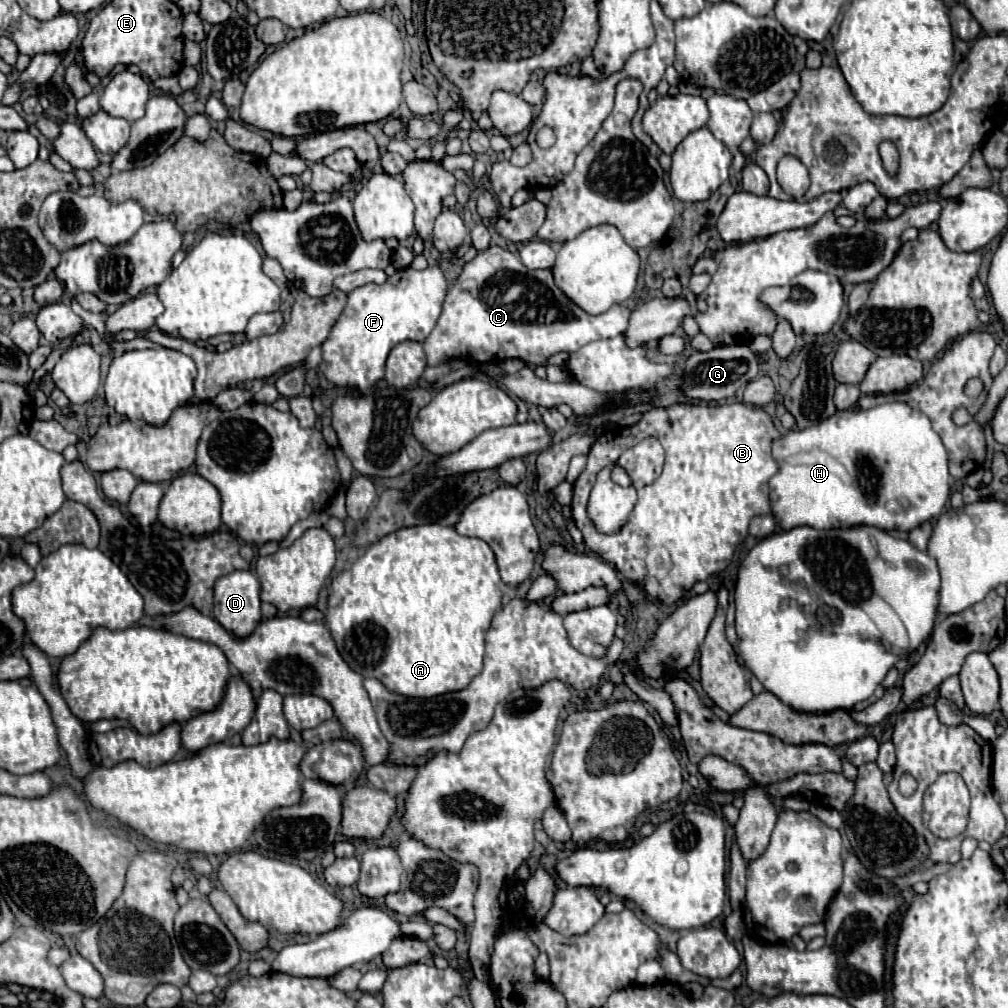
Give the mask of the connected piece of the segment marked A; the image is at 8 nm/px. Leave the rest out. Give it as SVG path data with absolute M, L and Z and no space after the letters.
M441 524L401 528L401 530L393 532L393 534L387 534L379 542L371 544L355 560L355 564L349 570L345 570L337 578L333 578L333 582L331 582L331 594L329 594L329 608L327 608L325 620L327 620L327 626L331 630L333 640L337 644L339 654L343 656L343 660L357 674L361 674L363 678L377 678L377 680L381 680L385 684L385 688L395 690L397 694L403 694L403 696L431 698L431 696L439 696L439 694L463 690L471 682L471 678L475 678L479 674L479 670L483 670L485 632L489 630L491 618L501 608L501 584L503 582L501 582L499 570L495 566L495 554L491 554L491 548L487 546L487 542L483 542L479 538L461 536L453 528L447 528L447 526L441 526Z

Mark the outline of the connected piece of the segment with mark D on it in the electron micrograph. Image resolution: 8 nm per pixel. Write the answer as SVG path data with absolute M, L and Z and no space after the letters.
M249 570L231 572L215 582L213 618L235 638L247 638L261 622L259 580Z

